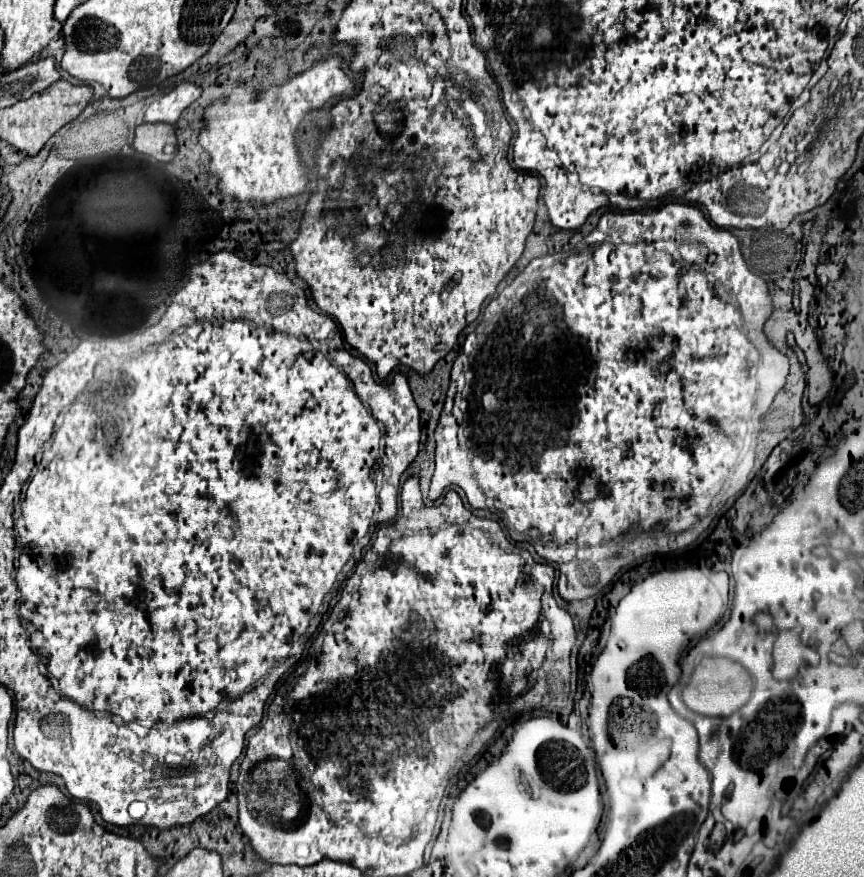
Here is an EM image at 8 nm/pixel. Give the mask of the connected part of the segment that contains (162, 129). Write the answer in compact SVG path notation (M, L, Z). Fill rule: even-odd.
M157 122L157 124L141 124L135 130L135 150L155 158L159 162L171 162L173 156L163 154L163 146L165 144L175 144L177 136L175 136L175 126L167 124L167 122Z

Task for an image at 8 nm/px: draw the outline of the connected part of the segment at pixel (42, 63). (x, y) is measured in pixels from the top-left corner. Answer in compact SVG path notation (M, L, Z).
M41 58L37 62L31 62L15 72L17 78L17 102L31 98L37 92L43 92L53 82L61 80L59 68L55 64L55 58Z

